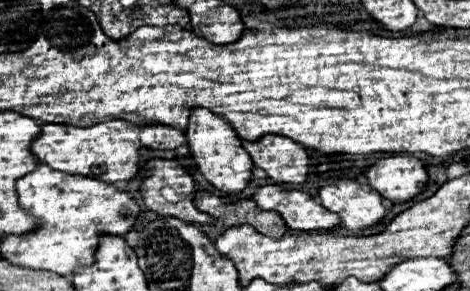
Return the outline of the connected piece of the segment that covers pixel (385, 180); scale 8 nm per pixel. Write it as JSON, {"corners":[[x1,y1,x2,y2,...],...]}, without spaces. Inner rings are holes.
{"corners":[[385,156,365,172,367,184,391,202,407,202,427,182,427,170,415,156]]}

